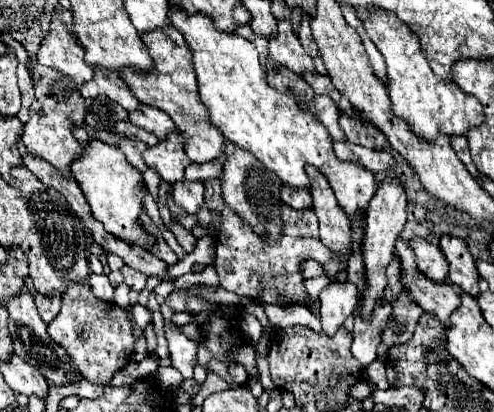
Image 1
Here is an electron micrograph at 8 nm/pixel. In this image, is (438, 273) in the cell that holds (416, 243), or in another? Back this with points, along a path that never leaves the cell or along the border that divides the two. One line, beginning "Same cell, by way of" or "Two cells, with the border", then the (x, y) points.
Same cell, by way of (439, 261)

